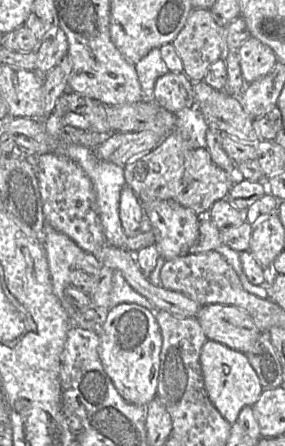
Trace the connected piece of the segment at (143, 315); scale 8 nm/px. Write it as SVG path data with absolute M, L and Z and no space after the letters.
M121 303L108 311L99 337L99 356L115 388L126 401L146 407L157 397L162 335L156 316L138 304Z

